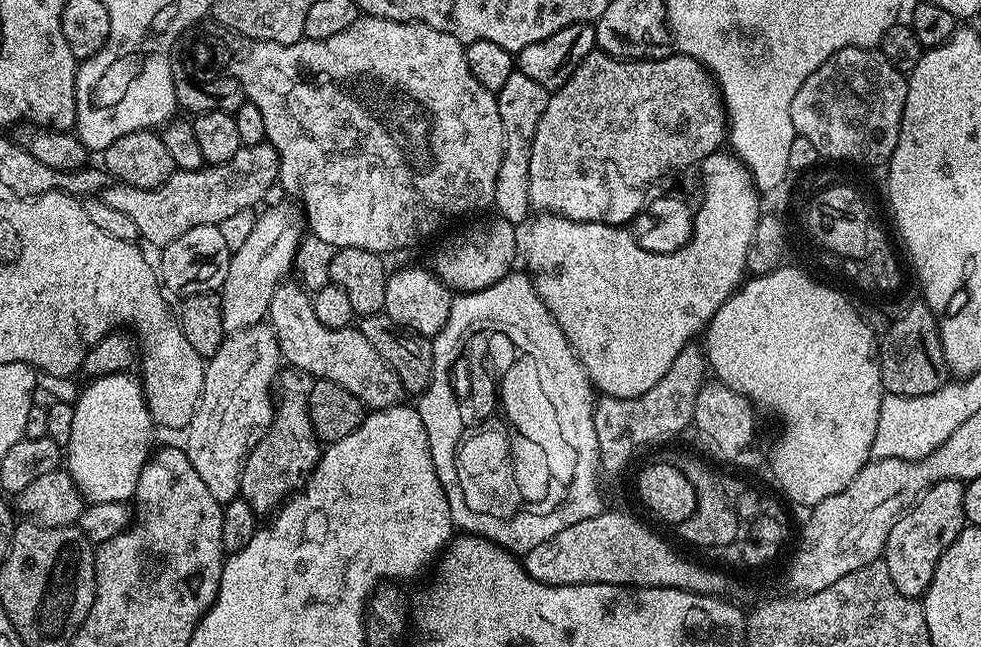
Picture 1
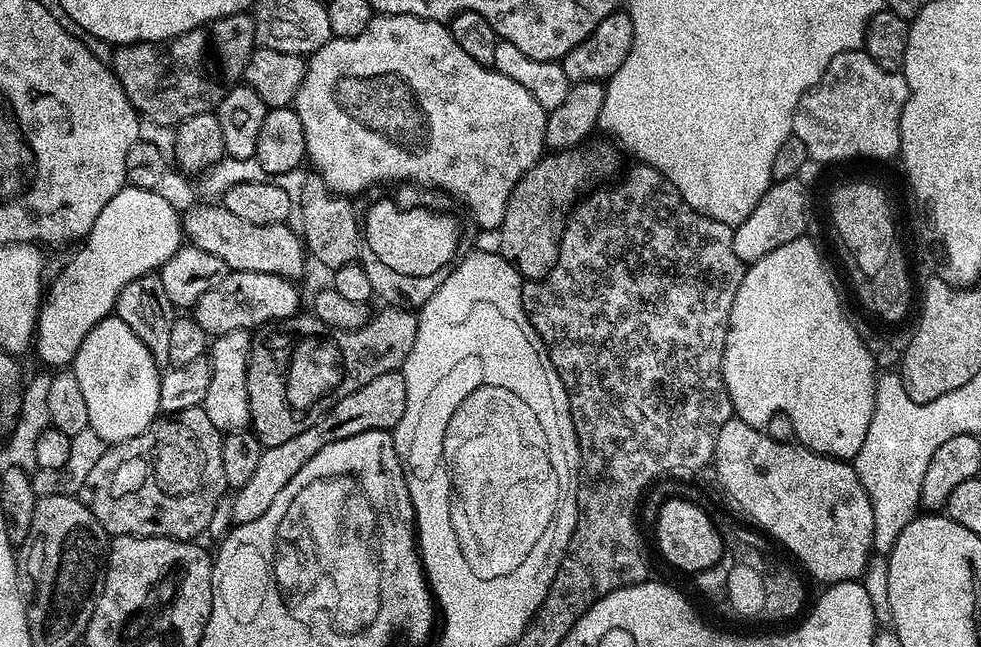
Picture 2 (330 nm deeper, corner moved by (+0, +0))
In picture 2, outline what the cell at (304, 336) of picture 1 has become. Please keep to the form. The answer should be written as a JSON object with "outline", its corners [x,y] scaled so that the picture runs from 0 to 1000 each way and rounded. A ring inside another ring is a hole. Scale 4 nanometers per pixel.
{"outline":[[[233,419],[226,436],[218,442],[218,448],[210,448],[210,454],[202,461],[202,467],[194,478],[194,487],[216,522],[234,516],[234,510],[260,510],[301,488],[307,481],[306,451],[302,444],[299,434],[283,423]]]}

